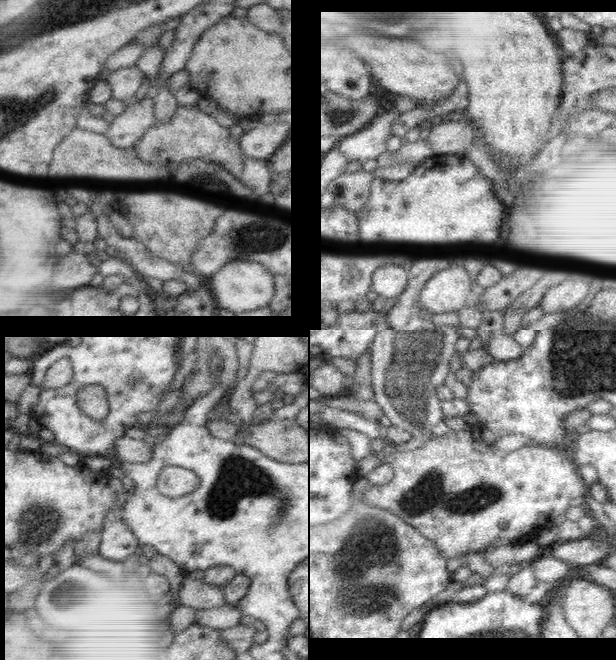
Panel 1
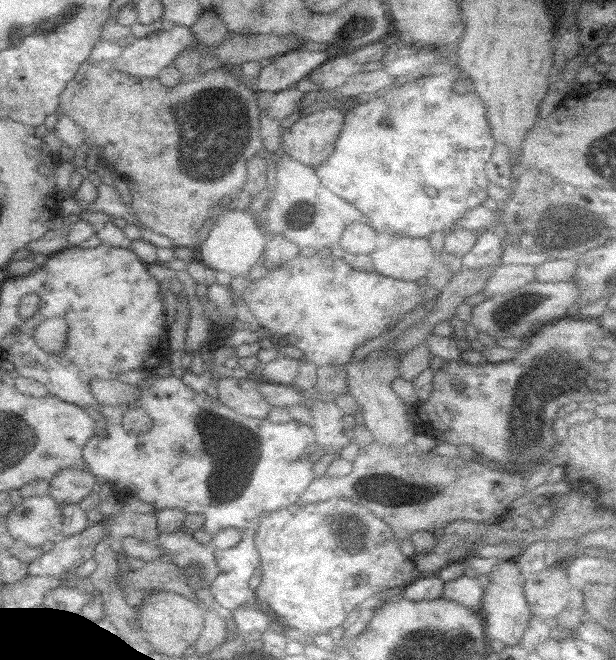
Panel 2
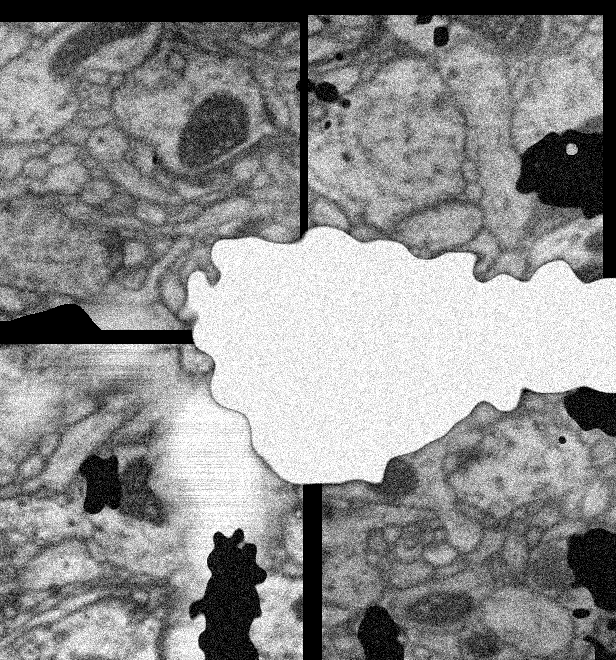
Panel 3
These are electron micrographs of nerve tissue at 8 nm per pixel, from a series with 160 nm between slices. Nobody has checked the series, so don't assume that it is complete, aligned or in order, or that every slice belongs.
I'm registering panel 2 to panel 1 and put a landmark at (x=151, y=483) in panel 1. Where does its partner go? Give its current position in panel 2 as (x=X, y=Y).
(x=112, y=419)

